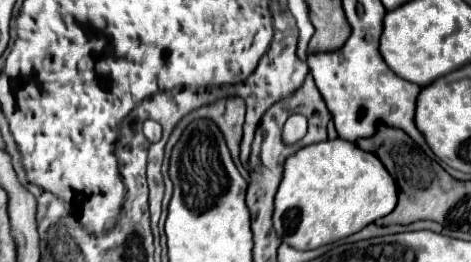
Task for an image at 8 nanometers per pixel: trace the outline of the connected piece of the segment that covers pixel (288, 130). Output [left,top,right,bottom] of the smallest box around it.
[283,115,307,145]

